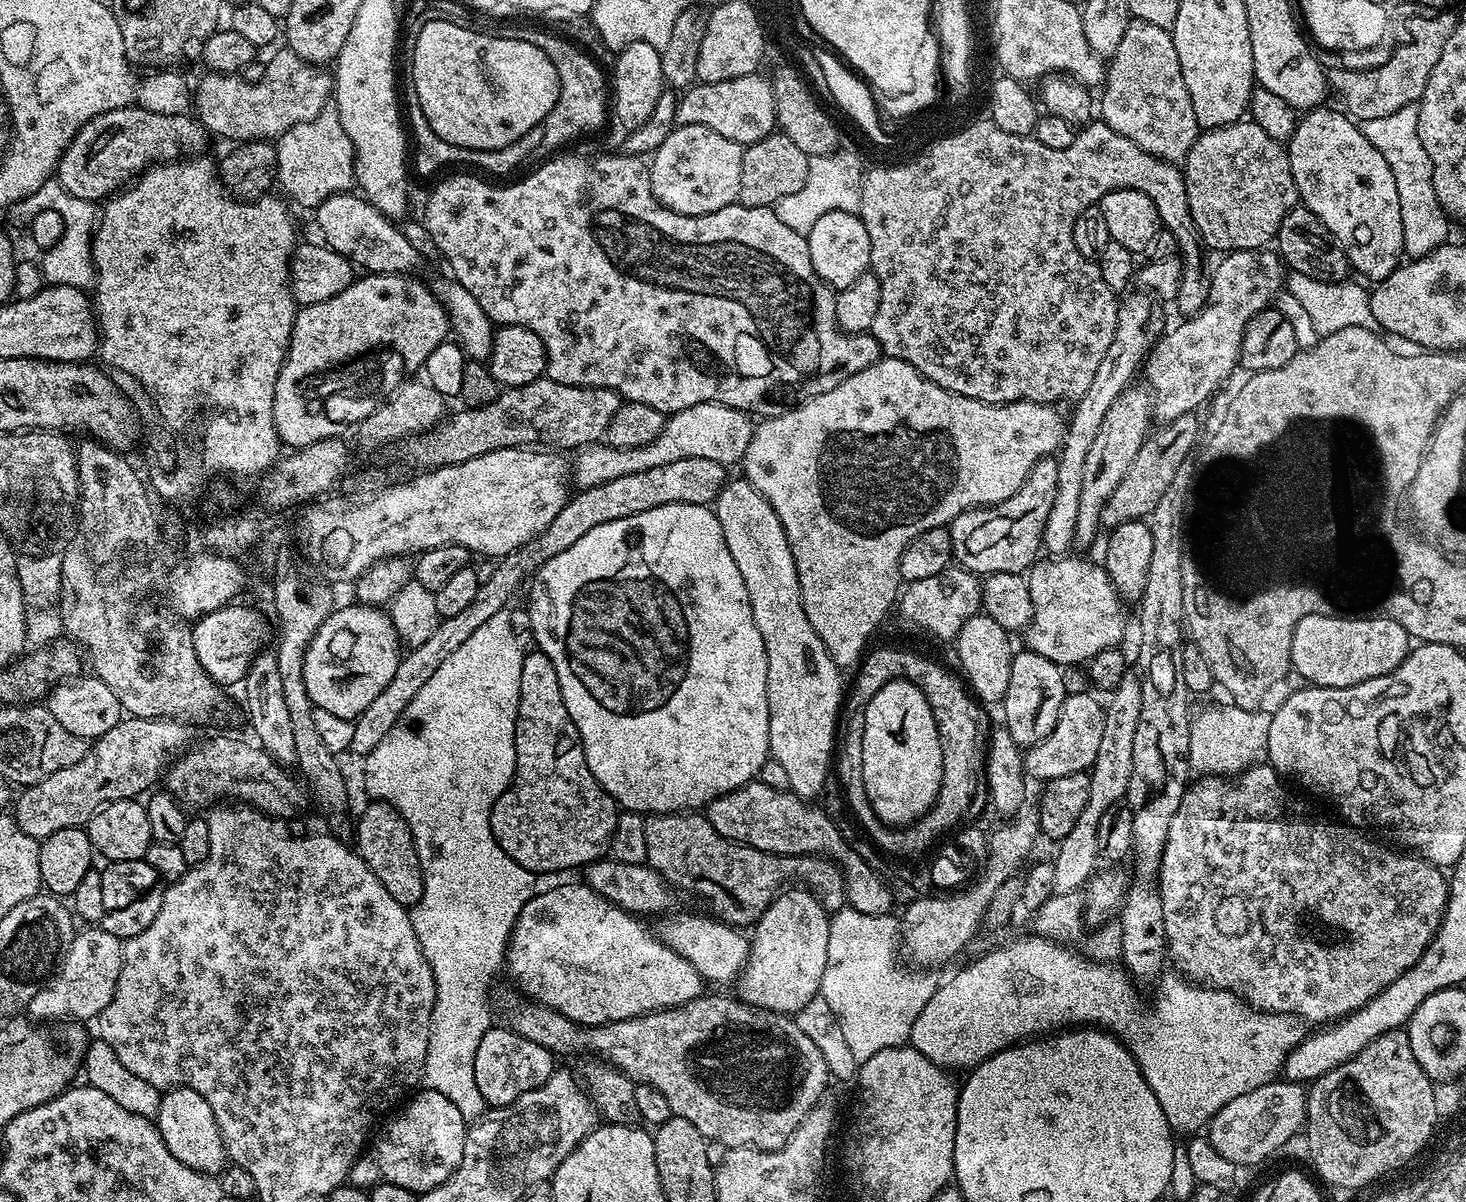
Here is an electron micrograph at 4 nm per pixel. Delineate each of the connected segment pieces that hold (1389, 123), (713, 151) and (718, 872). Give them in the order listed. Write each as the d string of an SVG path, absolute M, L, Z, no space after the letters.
M1417 103L1411 104L1395 111L1394 114L1363 121L1361 125L1366 138L1369 138L1386 162L1390 163L1391 173L1394 174L1401 207L1404 248L1428 248L1432 240L1443 244L1449 237L1450 222L1447 213L1441 208L1434 194L1433 164L1417 134L1418 108Z
M681 124L658 146L650 156L650 171L652 174L652 192L660 203L670 210L687 216L710 214L714 210L722 210L722 206L737 203L742 182L742 158L745 145L734 142L730 138L722 138L722 134L697 124Z
M695 811L648 814L644 816L644 825L648 867L677 893L689 892L705 900L723 921L733 925L755 925L776 897L793 882L799 882L811 892L829 914L839 912L848 903L844 872L835 860L823 854L783 856L737 844L735 840L722 838L722 834L710 826L707 815Z

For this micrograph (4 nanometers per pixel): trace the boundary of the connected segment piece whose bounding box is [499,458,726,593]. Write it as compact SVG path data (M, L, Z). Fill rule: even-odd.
M682 458L679 462L666 462L666 466L650 466L650 470L638 470L638 474L622 474L622 478L610 478L610 482L577 491L562 506L562 510L558 510L558 518L554 518L554 522L550 522L550 526L546 526L542 534L499 561L502 572L508 574L508 586L514 586L515 592L519 593L535 577L537 570L550 562L550 558L562 554L562 550L570 550L570 546L574 546L574 542L578 542L582 534L586 534L594 526L602 526L602 522L614 522L630 514L642 514L642 510L654 510L658 506L711 505L726 483L724 472L725 465L710 458Z

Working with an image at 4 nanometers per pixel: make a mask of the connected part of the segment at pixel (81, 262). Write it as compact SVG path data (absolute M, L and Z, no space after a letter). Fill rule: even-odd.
M53 178L47 180L38 189L34 197L35 203L40 208L58 210L62 214L64 233L54 247L43 253L44 268L43 279L48 284L65 284L75 288L84 288L91 285L96 279L96 265L92 262L92 233L95 232L98 223L98 208L93 201L86 198L76 198L60 185L59 180Z

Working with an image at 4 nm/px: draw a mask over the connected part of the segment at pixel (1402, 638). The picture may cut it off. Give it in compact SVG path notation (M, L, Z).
M1312 613L1298 622L1293 632L1292 668L1304 679L1301 681L1317 688L1345 688L1363 680L1390 674L1408 657L1410 651L1408 632L1387 614L1364 614L1361 615L1361 620L1343 620L1341 616Z

